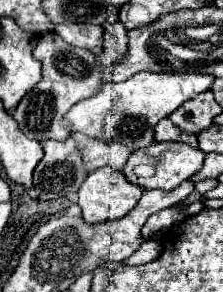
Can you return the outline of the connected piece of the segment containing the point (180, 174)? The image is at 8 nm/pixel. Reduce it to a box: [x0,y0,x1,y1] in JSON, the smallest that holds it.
[123,142,205,190]

